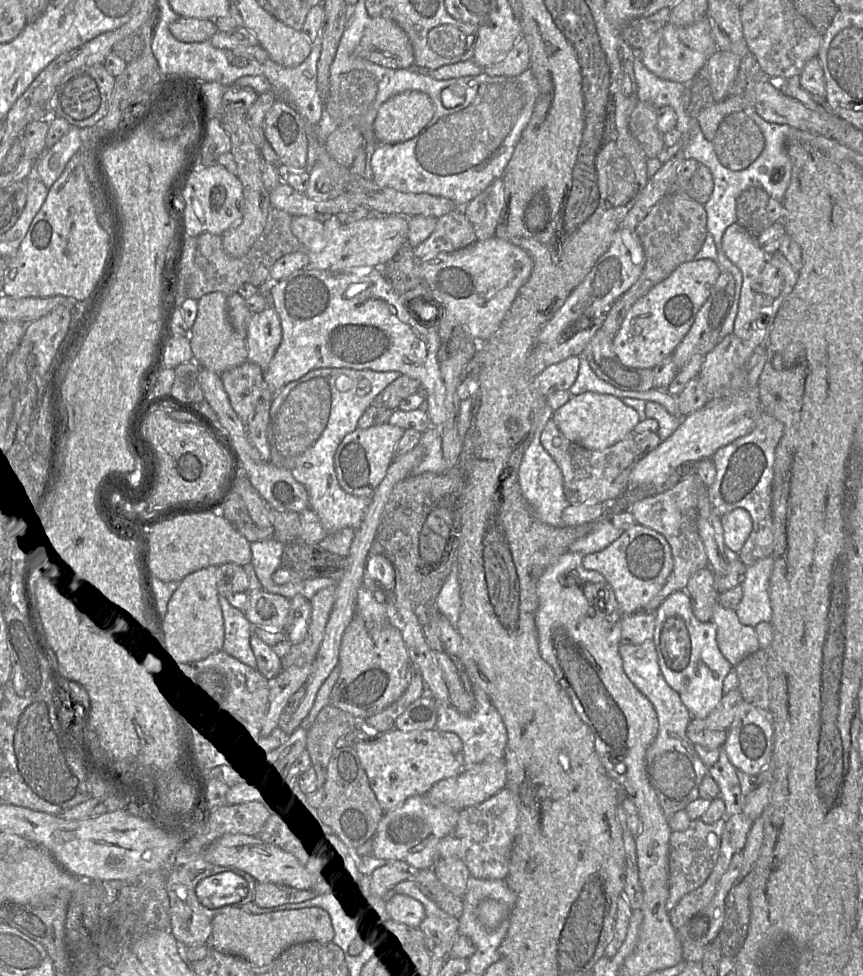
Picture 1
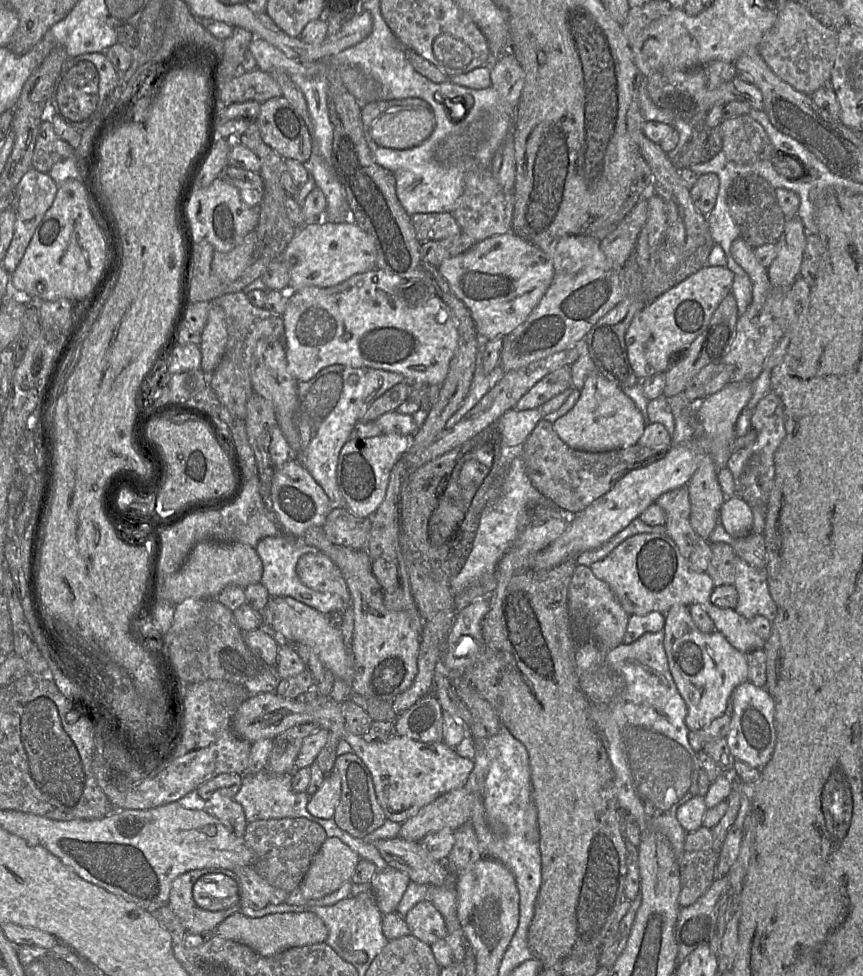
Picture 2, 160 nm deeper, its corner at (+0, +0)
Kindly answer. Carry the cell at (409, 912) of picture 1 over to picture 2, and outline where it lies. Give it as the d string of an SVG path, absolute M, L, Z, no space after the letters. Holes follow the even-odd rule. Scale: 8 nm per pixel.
M427 900L417 903L403 919L411 935L430 946L448 933L442 915Z

